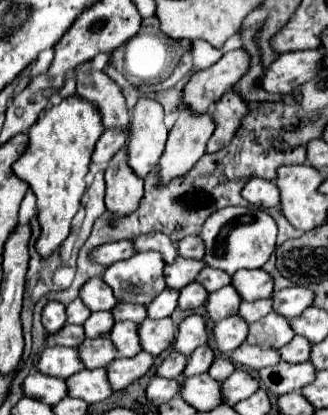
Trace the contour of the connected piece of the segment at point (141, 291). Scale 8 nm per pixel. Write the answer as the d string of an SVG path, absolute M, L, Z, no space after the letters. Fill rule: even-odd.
M148 251L110 265L102 279L112 287L118 301L148 305L160 291L166 289L162 269L164 261L160 255L156 255L156 251Z

